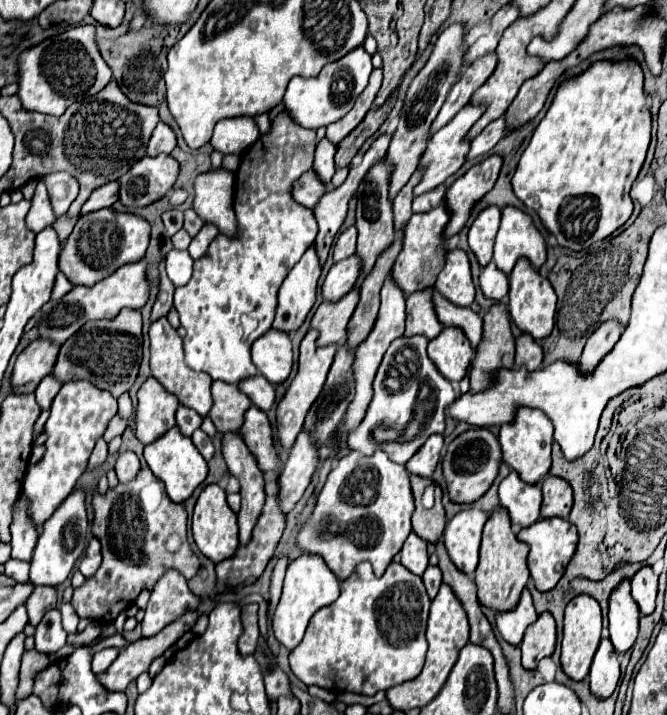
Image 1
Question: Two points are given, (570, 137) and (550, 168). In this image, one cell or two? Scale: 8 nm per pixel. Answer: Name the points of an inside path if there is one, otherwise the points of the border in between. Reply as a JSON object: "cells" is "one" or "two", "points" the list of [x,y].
{"cells":"one","points":[[566,151]]}

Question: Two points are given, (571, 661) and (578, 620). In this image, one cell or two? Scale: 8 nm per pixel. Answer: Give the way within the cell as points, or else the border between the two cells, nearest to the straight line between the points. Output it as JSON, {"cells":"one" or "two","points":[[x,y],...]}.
{"cells":"one","points":[[584,640]]}

